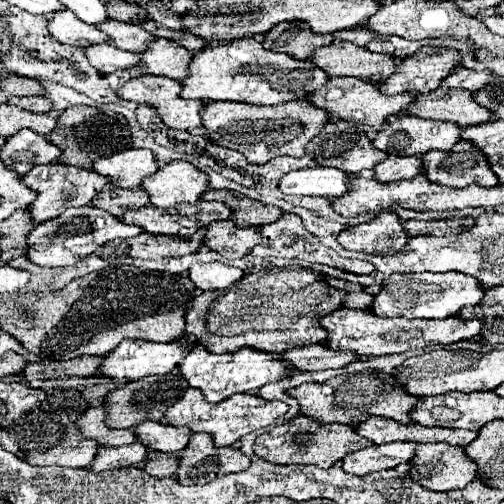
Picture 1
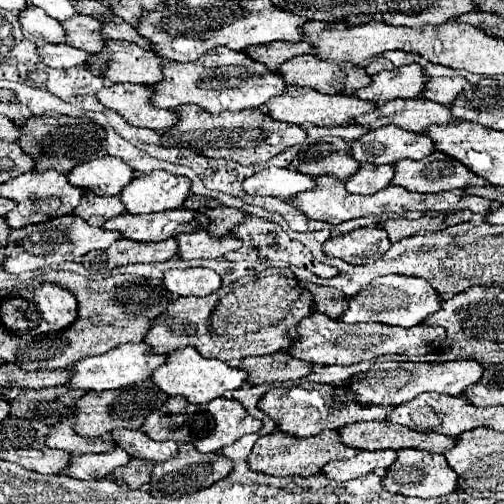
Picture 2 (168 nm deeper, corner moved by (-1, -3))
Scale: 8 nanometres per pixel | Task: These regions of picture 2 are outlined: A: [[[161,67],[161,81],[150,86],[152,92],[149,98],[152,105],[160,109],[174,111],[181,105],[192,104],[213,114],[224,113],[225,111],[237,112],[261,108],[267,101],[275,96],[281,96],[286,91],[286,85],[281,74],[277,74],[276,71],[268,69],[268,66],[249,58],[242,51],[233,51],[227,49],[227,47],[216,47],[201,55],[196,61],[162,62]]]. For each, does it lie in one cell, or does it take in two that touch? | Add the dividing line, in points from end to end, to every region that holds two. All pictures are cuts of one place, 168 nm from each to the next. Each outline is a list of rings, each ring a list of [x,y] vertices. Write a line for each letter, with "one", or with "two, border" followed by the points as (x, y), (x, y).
A: one

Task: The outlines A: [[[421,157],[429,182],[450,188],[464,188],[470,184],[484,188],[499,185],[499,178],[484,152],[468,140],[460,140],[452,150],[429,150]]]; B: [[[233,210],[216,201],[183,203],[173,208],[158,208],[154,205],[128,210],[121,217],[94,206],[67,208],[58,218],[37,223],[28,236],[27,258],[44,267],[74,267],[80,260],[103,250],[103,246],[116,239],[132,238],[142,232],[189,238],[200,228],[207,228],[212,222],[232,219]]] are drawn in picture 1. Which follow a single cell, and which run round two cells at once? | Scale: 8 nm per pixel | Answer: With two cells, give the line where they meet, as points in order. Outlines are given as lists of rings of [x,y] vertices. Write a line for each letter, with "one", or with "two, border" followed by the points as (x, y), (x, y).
A: one
B: two, border (120, 217), (122, 221), (138, 225), (144, 231)

